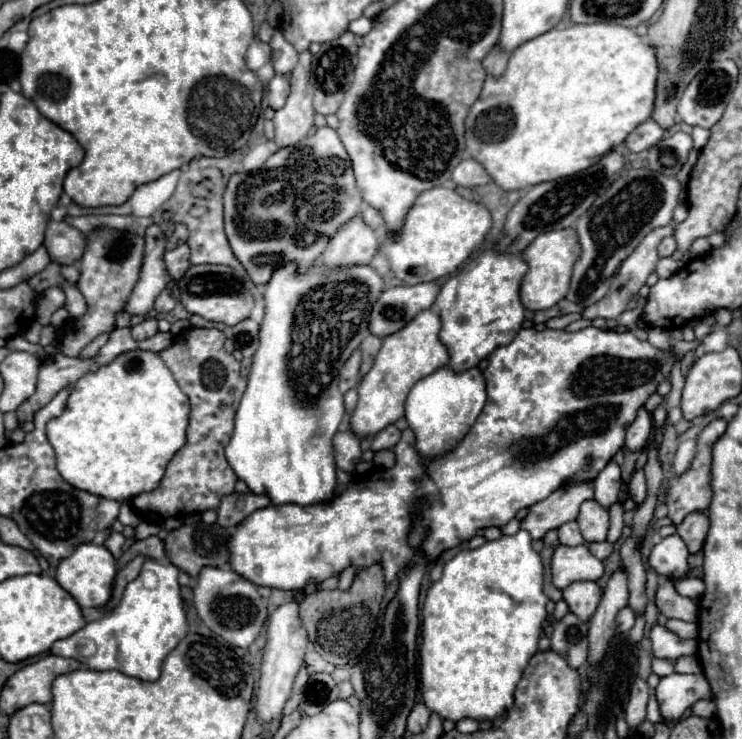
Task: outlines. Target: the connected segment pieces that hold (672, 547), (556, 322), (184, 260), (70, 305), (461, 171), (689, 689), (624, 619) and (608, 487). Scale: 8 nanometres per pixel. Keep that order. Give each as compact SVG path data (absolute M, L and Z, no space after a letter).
M670 535L654 545L650 553L650 567L664 579L682 581L690 573L688 555L690 553L684 541L678 535Z
M572 313L572 315L562 315L562 317L554 317L546 323L548 329L566 329L572 321L576 321L580 317L580 313Z
M178 245L176 249L172 251L166 251L164 253L164 263L168 267L168 277L170 277L170 283L168 283L168 289L172 289L172 285L188 271L190 267L190 249L188 245Z
M68 283L62 285L62 289L66 293L66 309L68 309L70 317L72 319L84 317L86 315L86 299L84 299L84 295L76 287L72 287Z
M464 159L462 163L456 165L456 169L452 171L452 181L458 187L480 187L490 183L490 175L484 171L484 167L474 161L474 159Z
M672 673L662 677L656 687L656 699L660 705L662 721L678 721L686 709L690 709L700 699L710 699L710 685L702 673L680 675Z
M624 607L624 609L618 613L618 617L616 617L618 631L620 631L620 633L628 633L628 631L632 629L632 625L634 625L634 619L636 619L634 611L632 611L630 607Z
M610 461L604 471L594 479L594 493L596 493L596 501L602 505L602 507L610 507L616 499L618 499L618 493L620 493L620 485L622 485L622 479L620 479L620 465Z

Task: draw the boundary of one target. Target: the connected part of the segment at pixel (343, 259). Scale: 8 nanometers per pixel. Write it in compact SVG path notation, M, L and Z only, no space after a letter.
M356 215L336 231L328 241L320 261L328 267L348 267L358 263L370 263L378 251L378 235L366 221Z

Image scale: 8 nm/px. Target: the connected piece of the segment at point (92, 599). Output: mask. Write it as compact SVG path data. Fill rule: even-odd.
M82 543L76 551L62 559L56 569L56 581L78 601L80 607L102 607L112 595L112 583L116 577L116 559L104 545Z

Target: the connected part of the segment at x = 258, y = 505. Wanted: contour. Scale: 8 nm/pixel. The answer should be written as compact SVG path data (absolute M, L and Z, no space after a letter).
M232 493L222 499L218 509L218 525L222 527L238 527L248 515L254 511L268 507L270 497L268 495L256 495L256 493Z

